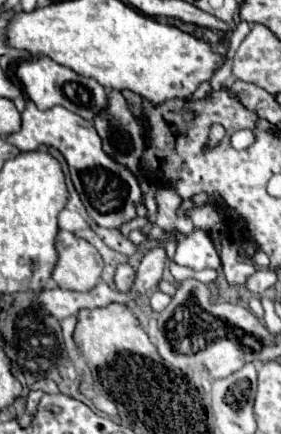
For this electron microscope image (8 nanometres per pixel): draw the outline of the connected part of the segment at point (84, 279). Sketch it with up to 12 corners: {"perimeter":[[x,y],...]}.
{"perimeter":[[60,229],[52,279],[90,291],[102,273],[100,253]]}

